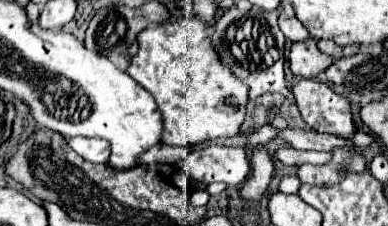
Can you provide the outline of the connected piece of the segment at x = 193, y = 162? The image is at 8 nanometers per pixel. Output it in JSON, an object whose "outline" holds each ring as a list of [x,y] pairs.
{"outline":[[[209,146],[205,150],[188,152],[176,165],[189,177],[204,184],[240,184],[250,168],[244,148],[226,146]]]}

